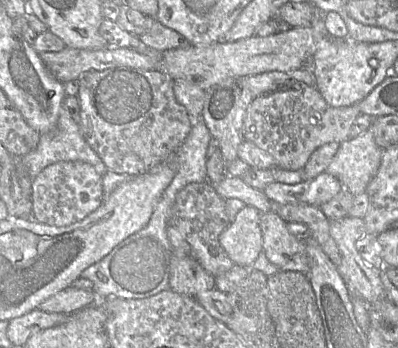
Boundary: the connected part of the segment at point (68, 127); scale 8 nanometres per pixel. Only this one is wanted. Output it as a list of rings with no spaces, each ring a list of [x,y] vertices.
[[[64,102],[54,129],[41,135],[39,144],[33,151],[16,160],[18,178],[20,179],[20,175],[27,175],[30,179],[34,179],[44,168],[60,161],[81,161],[92,165],[99,174],[103,175],[104,199],[118,185],[135,176],[108,171],[103,161],[84,139],[78,123],[64,107]]]

